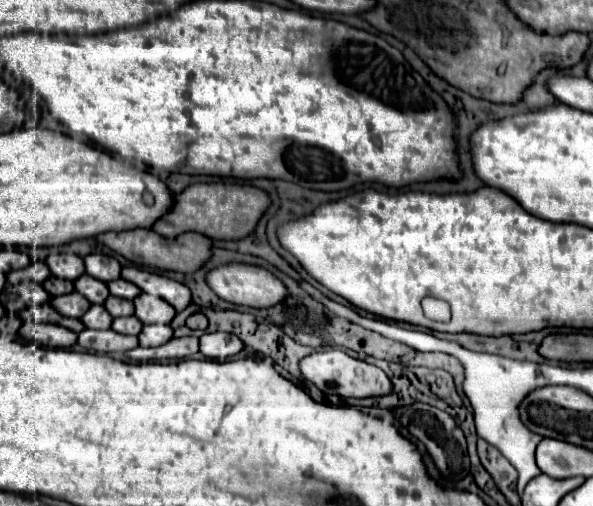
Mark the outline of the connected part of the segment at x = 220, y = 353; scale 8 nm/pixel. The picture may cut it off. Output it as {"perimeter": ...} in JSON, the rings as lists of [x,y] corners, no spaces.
{"perimeter":[[[214,332],[214,334],[202,334],[200,336],[200,354],[212,360],[228,360],[230,356],[238,354],[244,348],[242,340],[234,334],[226,332]]]}

